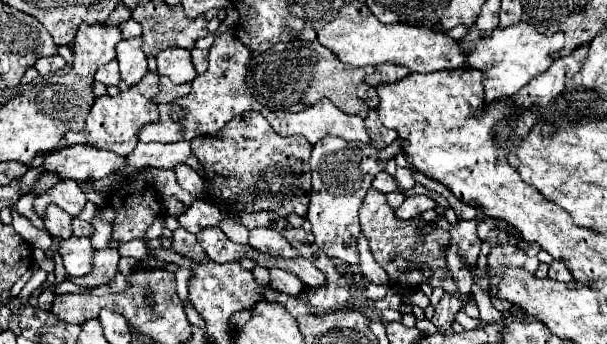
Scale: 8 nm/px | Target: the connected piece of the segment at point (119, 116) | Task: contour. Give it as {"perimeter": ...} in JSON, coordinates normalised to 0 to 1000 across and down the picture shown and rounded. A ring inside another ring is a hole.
{"perimeter":[[[244,209],[224,250],[211,256],[208,267],[194,267],[191,279],[165,279],[158,285],[145,343],[142,366],[132,384],[112,384],[109,407],[112,419],[148,419],[155,430],[175,430],[194,453],[211,453],[221,424],[227,419],[227,372],[234,372],[244,355],[257,355],[262,343],[260,308],[254,302],[254,279],[260,273],[260,233],[264,221],[257,209]]]}

